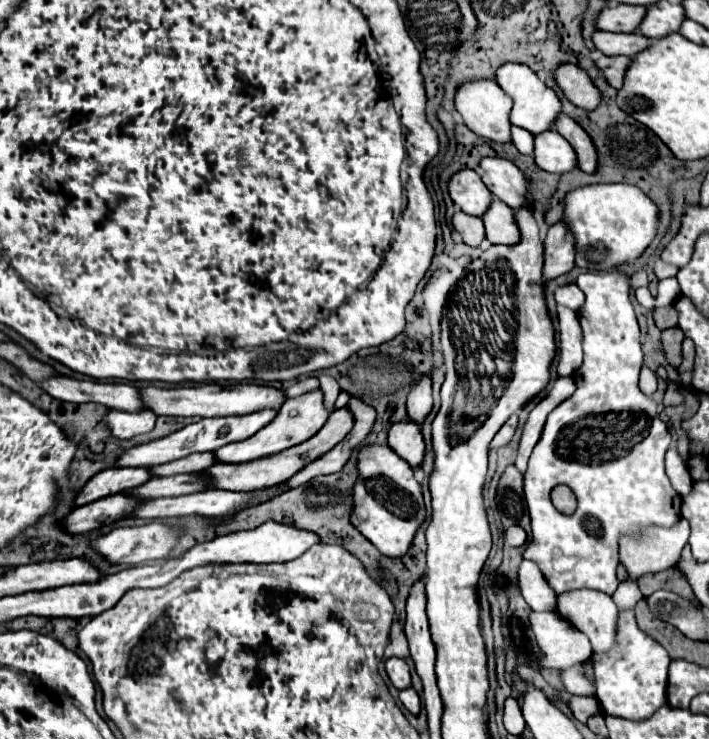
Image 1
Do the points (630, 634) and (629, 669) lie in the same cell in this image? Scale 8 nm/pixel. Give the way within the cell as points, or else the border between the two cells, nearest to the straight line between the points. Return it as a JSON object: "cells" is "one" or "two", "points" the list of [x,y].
{"cells":"one","points":[[638,666]]}

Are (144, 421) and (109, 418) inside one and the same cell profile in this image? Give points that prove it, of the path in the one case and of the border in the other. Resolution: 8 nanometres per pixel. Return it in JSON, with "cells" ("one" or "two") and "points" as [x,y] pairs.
{"cells":"one","points":[[126,419]]}

